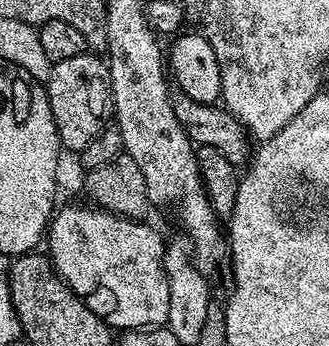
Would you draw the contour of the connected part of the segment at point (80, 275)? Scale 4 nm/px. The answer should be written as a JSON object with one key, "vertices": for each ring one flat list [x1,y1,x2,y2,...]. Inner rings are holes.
{"vertices":[[96,206,89,207,65,207,54,214,47,228,47,254,53,261,53,267,59,273,59,277,80,299,85,301,87,309,95,313,109,324,110,328,117,329,157,329,167,324,167,309,169,308,169,286,167,285,167,273,165,272,165,244,166,240,153,227,148,227,145,221,127,219,124,215,112,215,109,211,103,211]]}

